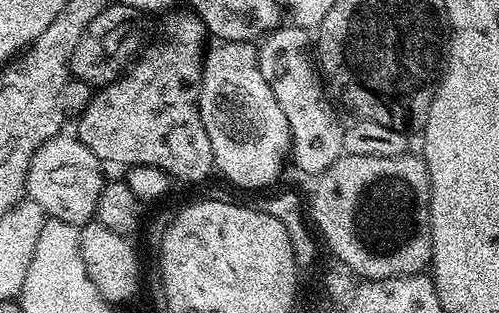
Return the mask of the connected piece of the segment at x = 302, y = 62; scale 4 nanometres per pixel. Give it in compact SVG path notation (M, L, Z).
M284 23L267 34L258 48L262 75L266 75L266 83L270 83L270 91L274 91L274 99L278 99L278 107L282 107L286 123L290 125L290 161L292 157L293 163L304 173L319 175L325 173L344 153L344 125L332 110L333 102L322 84L313 58L309 56L310 37L304 33L307 32L303 28Z

